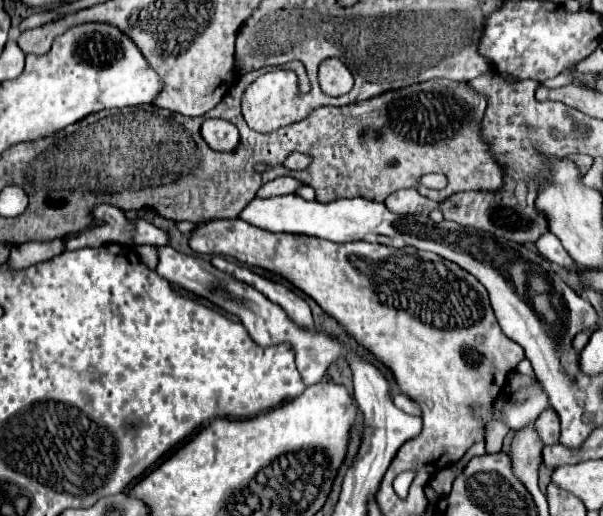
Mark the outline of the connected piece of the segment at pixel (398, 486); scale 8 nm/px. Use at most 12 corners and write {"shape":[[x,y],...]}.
{"shape":[[403,472],[395,478],[395,492],[399,498],[407,496],[413,472]]}

